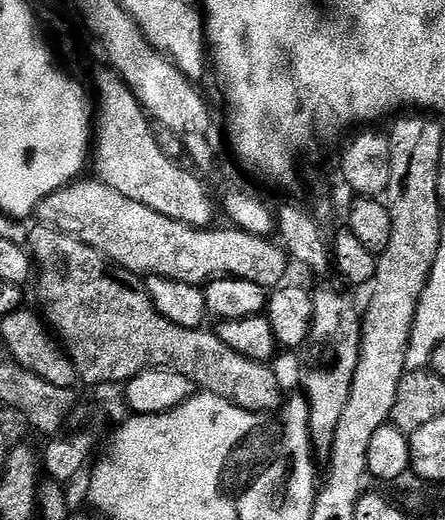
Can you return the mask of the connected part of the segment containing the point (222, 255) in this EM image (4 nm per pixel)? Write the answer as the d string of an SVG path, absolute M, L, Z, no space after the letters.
M84 181L71 182L69 186L46 196L46 200L42 200L38 207L39 221L45 226L51 226L90 244L90 248L105 254L109 262L122 270L128 270L134 276L144 274L143 276L154 278L169 278L199 287L203 287L214 278L250 280L265 288L279 287L285 281L284 269L287 268L289 259L283 245L271 237L259 238L250 232L235 228L216 230L217 228L182 224L178 220L170 220L170 216L162 216L162 212L154 212L154 208L146 208L146 204L138 204L136 197L114 192L114 188L102 181Z

